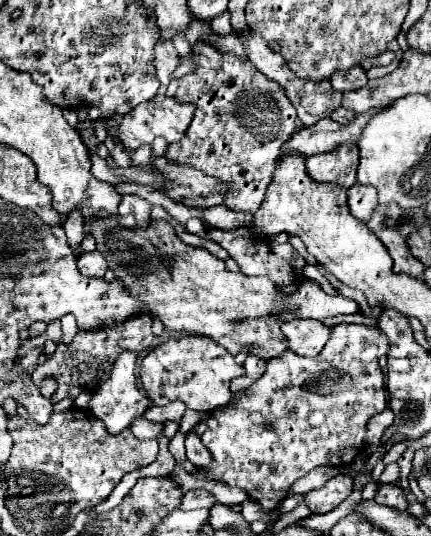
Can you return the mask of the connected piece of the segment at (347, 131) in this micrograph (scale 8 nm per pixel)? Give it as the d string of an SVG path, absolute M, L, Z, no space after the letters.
M364 113L364 115L356 115L356 119L350 125L340 125L332 119L322 119L318 123L314 123L312 127L304 127L300 131L296 131L280 149L282 151L296 151L302 153L304 159L312 157L312 155L320 155L320 153L328 153L338 145L356 145L358 143L358 135L364 131L364 127L368 125L372 113Z

